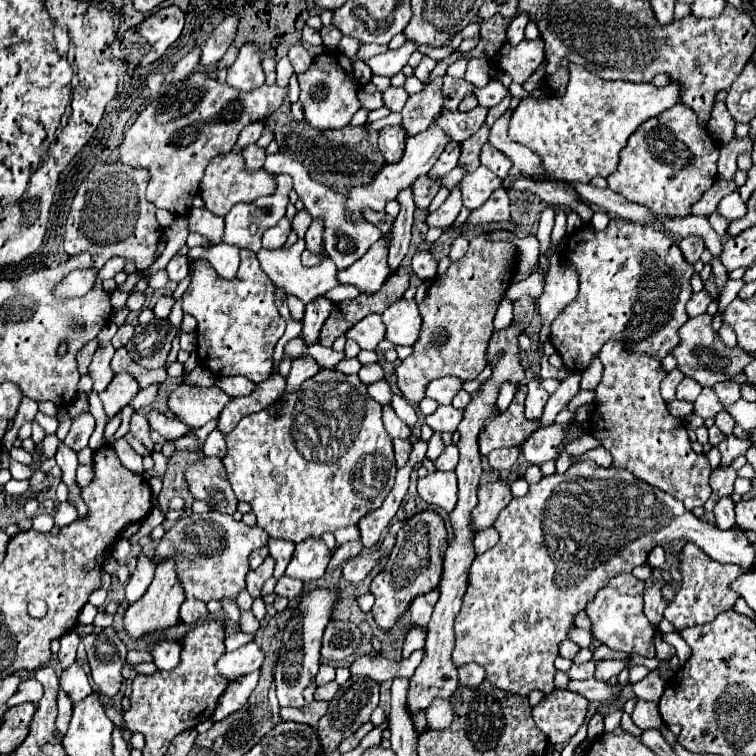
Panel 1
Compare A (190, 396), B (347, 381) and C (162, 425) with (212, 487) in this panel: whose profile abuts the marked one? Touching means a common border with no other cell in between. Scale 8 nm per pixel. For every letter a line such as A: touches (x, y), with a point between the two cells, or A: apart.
A: apart
B: touches (229, 481)
C: apart

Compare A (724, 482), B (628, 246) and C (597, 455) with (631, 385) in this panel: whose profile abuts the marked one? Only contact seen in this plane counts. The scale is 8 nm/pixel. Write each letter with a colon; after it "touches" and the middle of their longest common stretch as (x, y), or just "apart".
A: touches (710, 488)
B: touches (628, 349)
C: touches (608, 452)

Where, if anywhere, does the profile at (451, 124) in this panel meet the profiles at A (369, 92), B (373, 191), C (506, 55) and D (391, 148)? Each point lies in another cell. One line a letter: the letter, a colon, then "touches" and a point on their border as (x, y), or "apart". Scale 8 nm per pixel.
A: apart
B: touches (443, 129)
C: apart
D: apart

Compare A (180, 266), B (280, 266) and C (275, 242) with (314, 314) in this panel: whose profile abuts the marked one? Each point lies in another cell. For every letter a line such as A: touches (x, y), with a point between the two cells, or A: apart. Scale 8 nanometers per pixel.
A: apart
B: touches (314, 299)
C: apart

